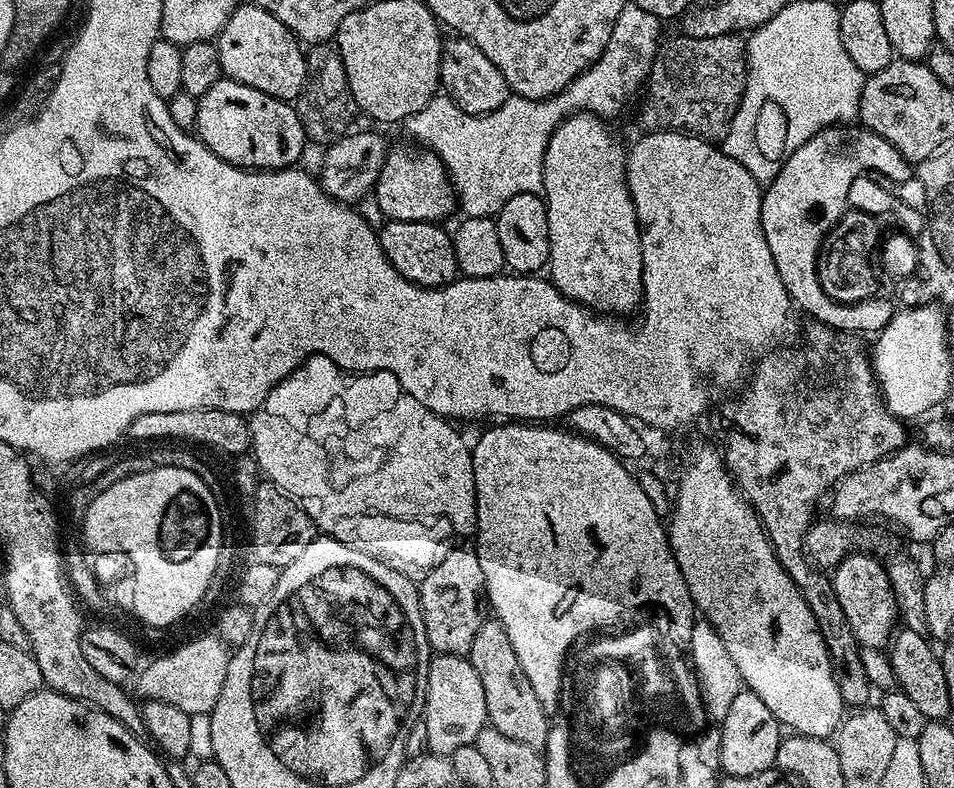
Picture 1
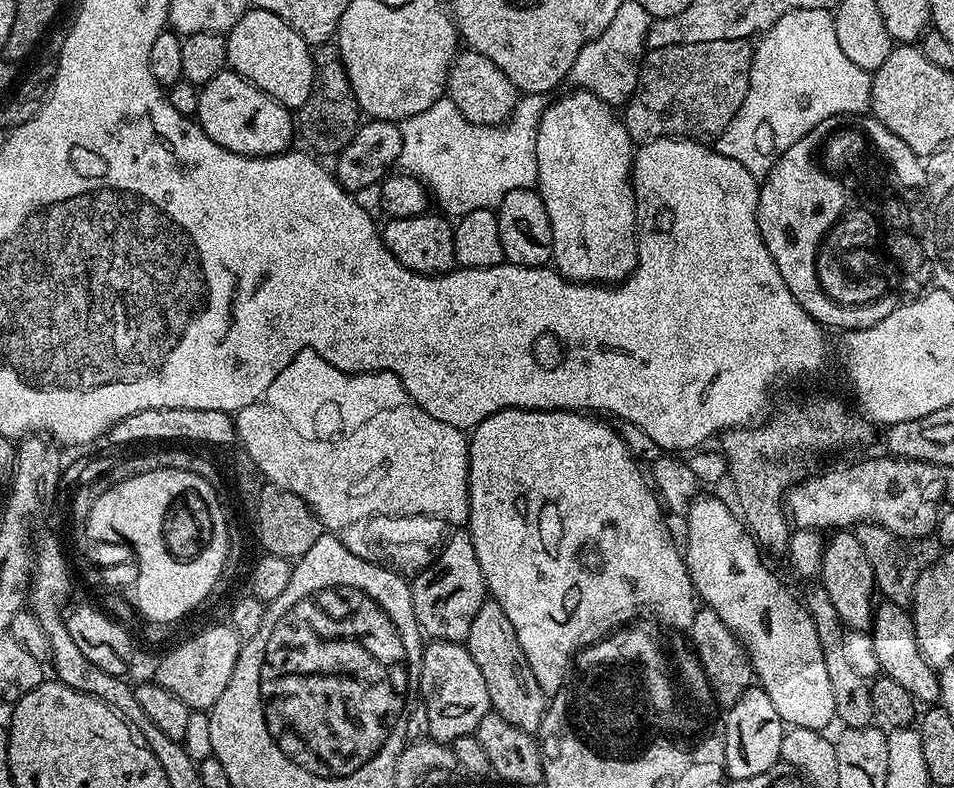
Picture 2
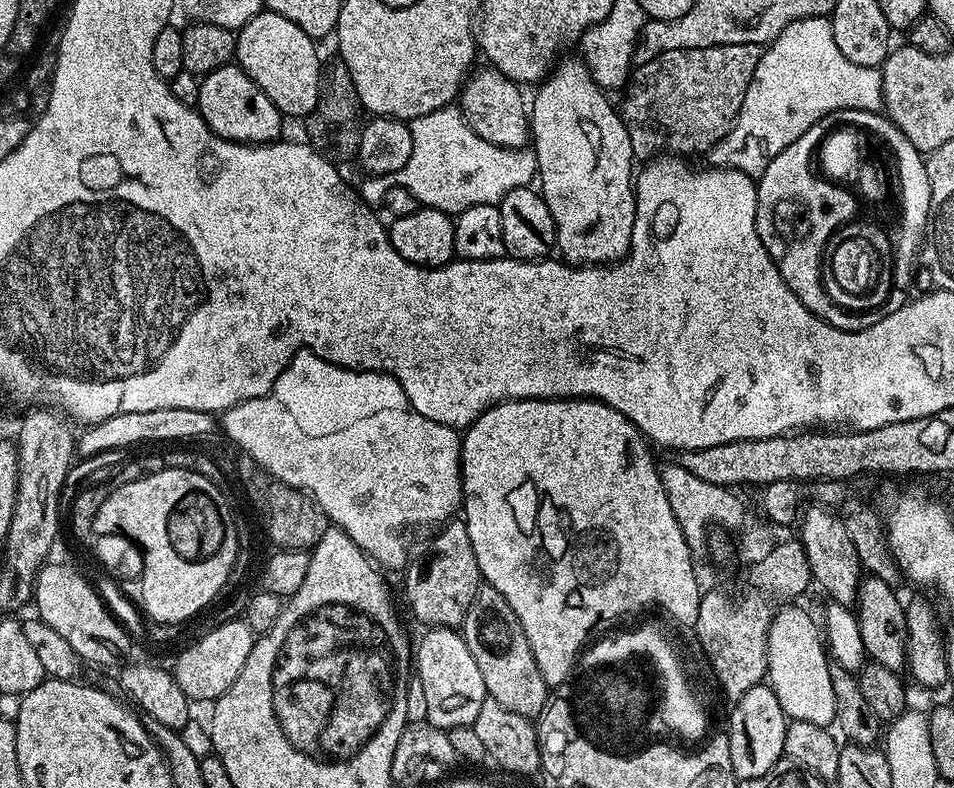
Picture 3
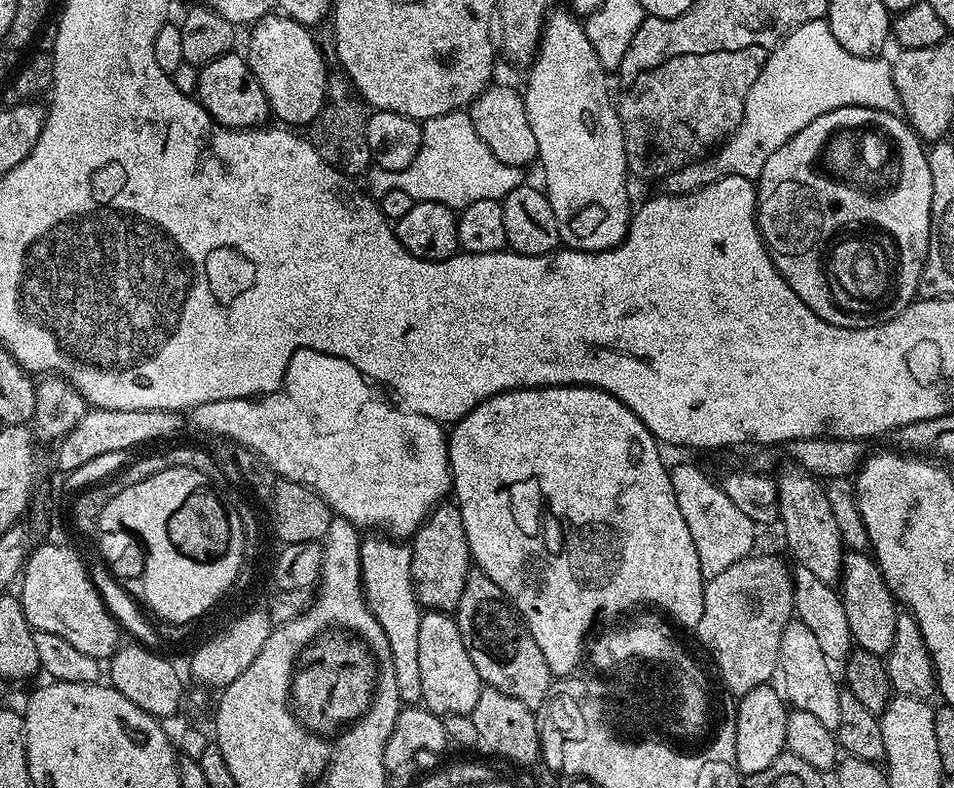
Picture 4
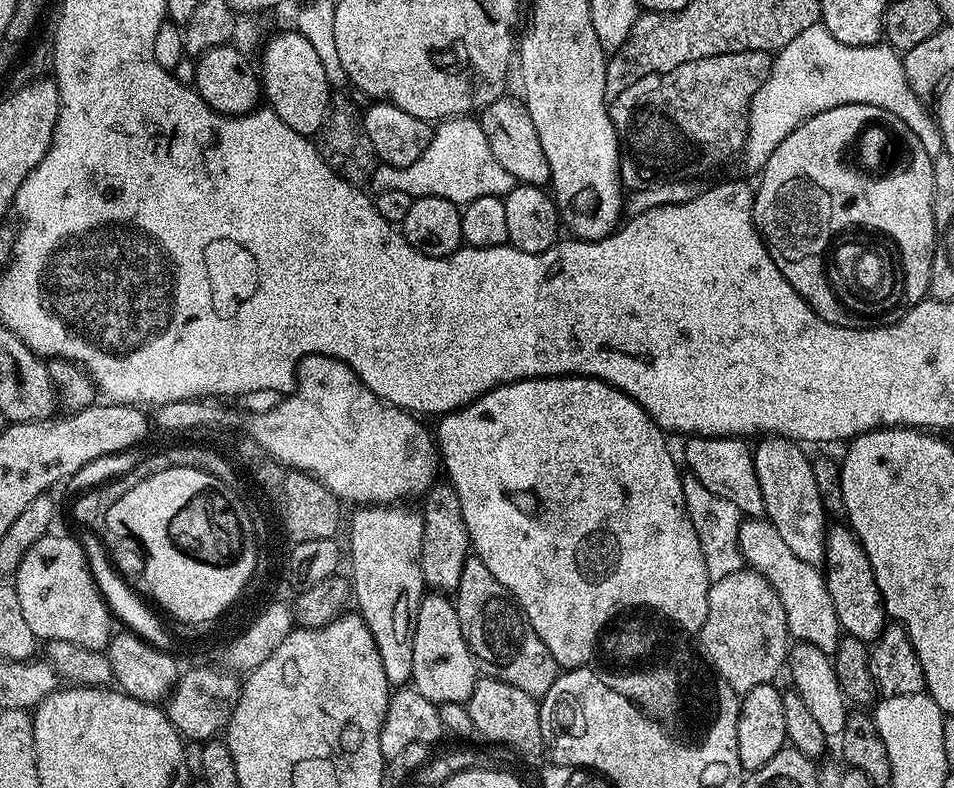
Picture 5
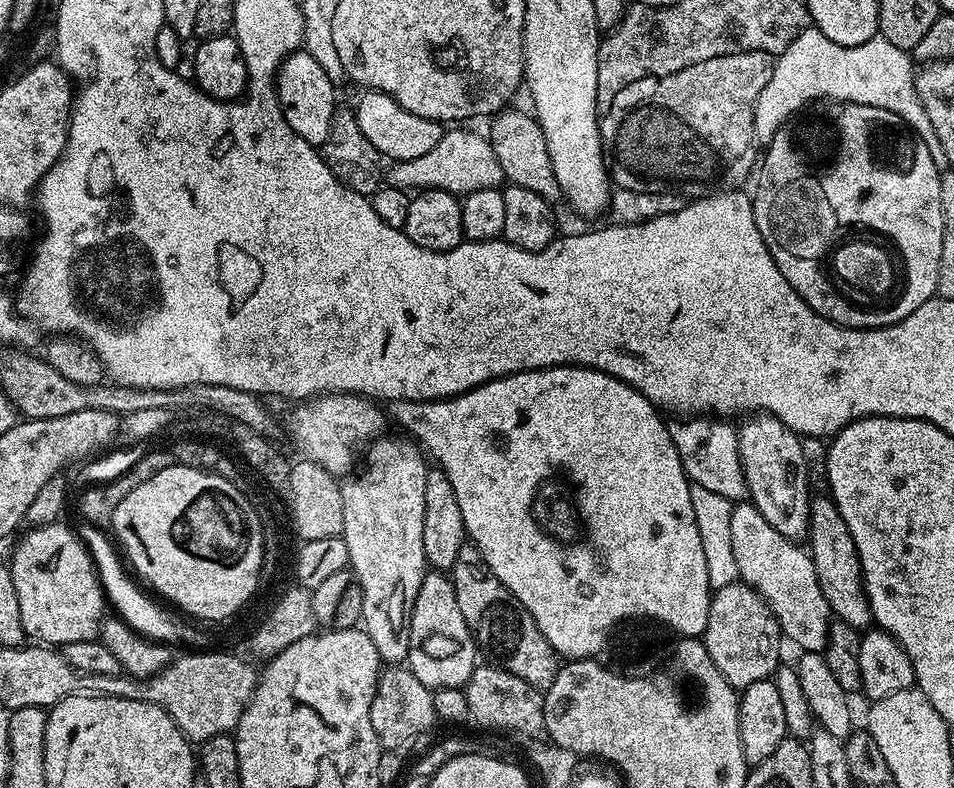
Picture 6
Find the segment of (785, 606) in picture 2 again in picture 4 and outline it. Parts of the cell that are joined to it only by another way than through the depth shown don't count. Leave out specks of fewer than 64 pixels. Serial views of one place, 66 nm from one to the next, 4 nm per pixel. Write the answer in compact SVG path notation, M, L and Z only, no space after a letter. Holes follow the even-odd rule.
M790 622L784 627L779 666L782 676L784 672L783 695L793 709L806 710L806 714L814 714L814 718L819 718L822 726L835 730L842 718L842 706L841 689L837 677L836 680L832 677L832 668L833 665L824 656L810 627L799 622Z

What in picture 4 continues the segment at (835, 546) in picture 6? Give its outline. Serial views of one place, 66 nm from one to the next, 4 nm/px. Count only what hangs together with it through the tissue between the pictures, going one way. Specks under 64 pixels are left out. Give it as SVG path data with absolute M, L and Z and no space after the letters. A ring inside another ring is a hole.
M845 551L844 565L840 568L838 593L855 647L870 650L870 654L884 658L887 657L890 646L894 646L898 601L886 586L882 570L876 565L875 559L867 551L864 552Z

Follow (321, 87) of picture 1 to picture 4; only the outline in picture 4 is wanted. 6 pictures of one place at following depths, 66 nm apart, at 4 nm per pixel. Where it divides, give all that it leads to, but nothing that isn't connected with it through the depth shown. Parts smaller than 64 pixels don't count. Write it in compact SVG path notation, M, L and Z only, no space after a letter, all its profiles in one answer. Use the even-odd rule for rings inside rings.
M336 70L328 77L328 89L326 90L326 98L322 110L318 114L318 118L310 126L310 139L312 145L318 150L318 154L332 168L337 168L339 172L344 173L349 178L357 178L371 165L374 160L374 153L368 144L368 118L370 112L366 107L364 100L360 97L356 87L353 86L351 80L344 75L343 71Z

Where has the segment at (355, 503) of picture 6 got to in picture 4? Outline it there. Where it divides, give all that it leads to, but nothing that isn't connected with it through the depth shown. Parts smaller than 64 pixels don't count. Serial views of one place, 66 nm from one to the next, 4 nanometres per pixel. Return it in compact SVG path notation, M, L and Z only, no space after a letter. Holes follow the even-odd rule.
M372 534L360 541L360 574L364 581L364 594L370 601L370 607L380 620L390 642L390 654L394 658L394 678L398 678L398 694L408 706L419 705L422 701L422 670L418 670L418 626L422 615L422 605L412 585L412 550L407 543L384 534Z

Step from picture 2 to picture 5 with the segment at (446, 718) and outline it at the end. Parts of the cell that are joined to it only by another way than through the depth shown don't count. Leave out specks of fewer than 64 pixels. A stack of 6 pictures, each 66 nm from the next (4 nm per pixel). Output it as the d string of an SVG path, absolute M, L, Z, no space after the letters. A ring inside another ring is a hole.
M444 594L425 595L416 615L411 687L437 706L450 702L467 704L477 679L478 665L462 634L455 603Z

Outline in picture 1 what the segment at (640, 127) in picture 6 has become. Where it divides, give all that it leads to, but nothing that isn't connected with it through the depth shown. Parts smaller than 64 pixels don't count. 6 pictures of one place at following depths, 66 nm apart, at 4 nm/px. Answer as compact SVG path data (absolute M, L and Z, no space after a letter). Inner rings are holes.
M676 34L673 40L667 40L659 45L652 60L652 69L648 72L646 87L642 92L644 109L640 112L641 126L648 132L687 132L699 140L723 142L744 93L744 75L748 72L745 37L733 34L718 38L694 38Z

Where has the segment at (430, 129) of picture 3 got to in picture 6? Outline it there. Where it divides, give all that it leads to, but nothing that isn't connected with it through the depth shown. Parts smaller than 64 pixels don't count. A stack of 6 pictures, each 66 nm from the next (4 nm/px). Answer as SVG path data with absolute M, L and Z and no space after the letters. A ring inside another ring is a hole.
M452 126L445 131L444 136L430 150L430 154L422 154L422 158L413 160L401 160L391 165L392 169L387 169L386 180L391 187L403 188L405 190L423 190L426 188L437 188L447 192L457 194L467 194L474 190L486 190L487 188L500 188L505 183L504 171L502 166L498 166L498 158L494 154L492 144L488 141L487 135L476 132L467 132L467 127Z

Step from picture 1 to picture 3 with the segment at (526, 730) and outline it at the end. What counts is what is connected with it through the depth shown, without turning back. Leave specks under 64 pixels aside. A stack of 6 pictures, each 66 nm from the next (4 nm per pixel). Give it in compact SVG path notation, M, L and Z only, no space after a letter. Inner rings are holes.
M481 583L474 602L470 602L470 610L466 610L462 635L466 646L470 646L474 662L478 662L478 671L482 673L482 682L486 682L491 700L498 702L498 706L506 706L506 710L514 710L514 714L539 717L544 705L549 703L550 685L542 678L538 662L534 662L534 650L530 650L530 642L526 642L518 614L510 610L510 602L506 602L498 590Z

